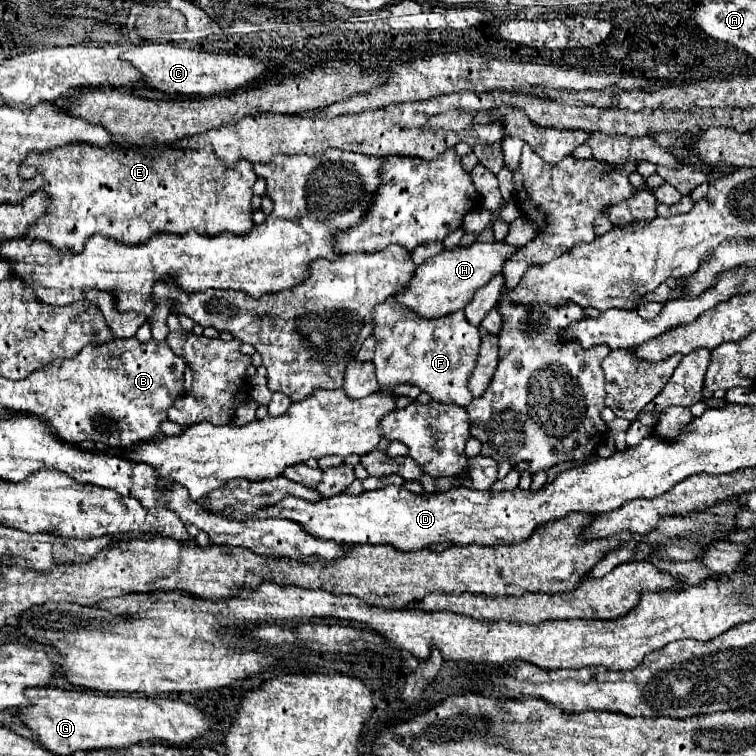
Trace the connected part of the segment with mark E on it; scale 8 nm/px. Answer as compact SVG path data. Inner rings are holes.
M66 144L60 148L52 148L46 152L28 152L28 156L20 164L20 178L32 180L42 174L50 206L36 224L30 226L24 238L44 240L52 248L58 250L82 250L82 244L94 236L102 234L122 244L144 244L156 232L168 234L186 234L194 230L204 236L218 236L224 232L230 234L246 234L252 224L252 184L256 182L256 174L252 170L252 162L240 160L236 166L224 166L214 154L210 146L204 148L182 148L178 152L138 152L138 150L116 150L108 152L90 144Z

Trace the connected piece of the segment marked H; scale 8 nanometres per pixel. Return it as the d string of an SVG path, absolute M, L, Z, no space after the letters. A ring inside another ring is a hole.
M478 240L472 242L470 246L454 246L452 250L444 248L440 254L428 258L424 264L420 264L414 270L408 288L398 292L396 300L406 304L414 312L418 312L418 316L424 318L446 316L454 310L464 308L482 284L502 274L504 262L510 260L516 252L518 248L506 242L478 242Z

